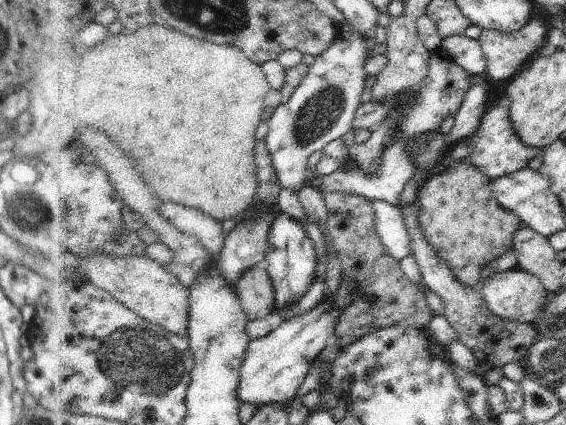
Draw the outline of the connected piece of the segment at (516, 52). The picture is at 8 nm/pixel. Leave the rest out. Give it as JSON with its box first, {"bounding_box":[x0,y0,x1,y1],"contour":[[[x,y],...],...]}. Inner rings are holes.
{"bounding_box":[481,18,547,82],"contour":[[[533,18],[517,32],[502,33],[495,29],[483,30],[481,44],[488,58],[487,76],[495,82],[511,80],[523,68],[535,50],[545,42],[547,26]]]}

